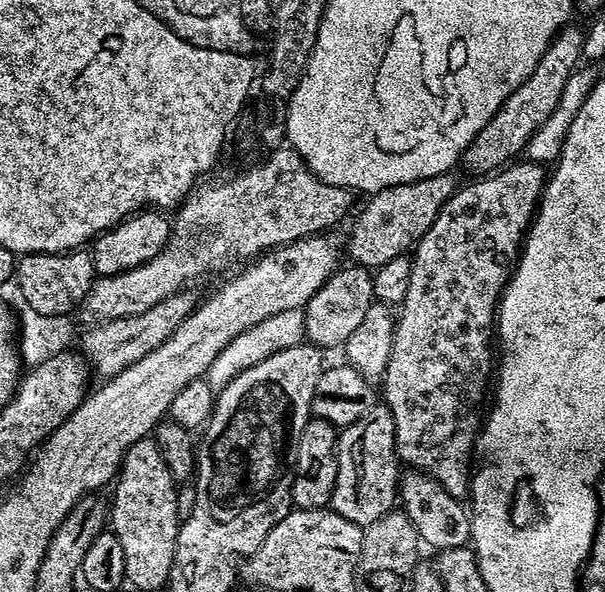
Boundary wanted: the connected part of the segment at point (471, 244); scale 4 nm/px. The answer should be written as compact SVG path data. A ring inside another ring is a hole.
M514 161L501 168L497 173L489 177L479 178L478 183L470 183L459 186L449 201L440 209L432 229L424 233L424 237L417 243L412 251L411 283L408 285L407 295L400 304L400 314L396 319L394 329L394 344L390 360L386 366L384 382L386 382L385 406L390 408L394 424L396 425L396 441L398 442L398 458L403 464L417 469L426 475L430 475L452 495L452 497L465 500L472 484L472 466L470 467L470 455L475 454L476 440L480 430L480 415L470 408L470 403L478 403L482 398L487 398L488 383L486 387L486 374L492 371L492 355L486 346L491 346L492 332L496 327L496 316L498 314L498 301L502 298L502 293L506 286L510 284L510 277L514 274L514 268L518 266L518 256L520 248L526 238L530 224L534 222L534 212L537 211L539 203L542 201L542 193L546 190L548 171L541 163L529 161Z

